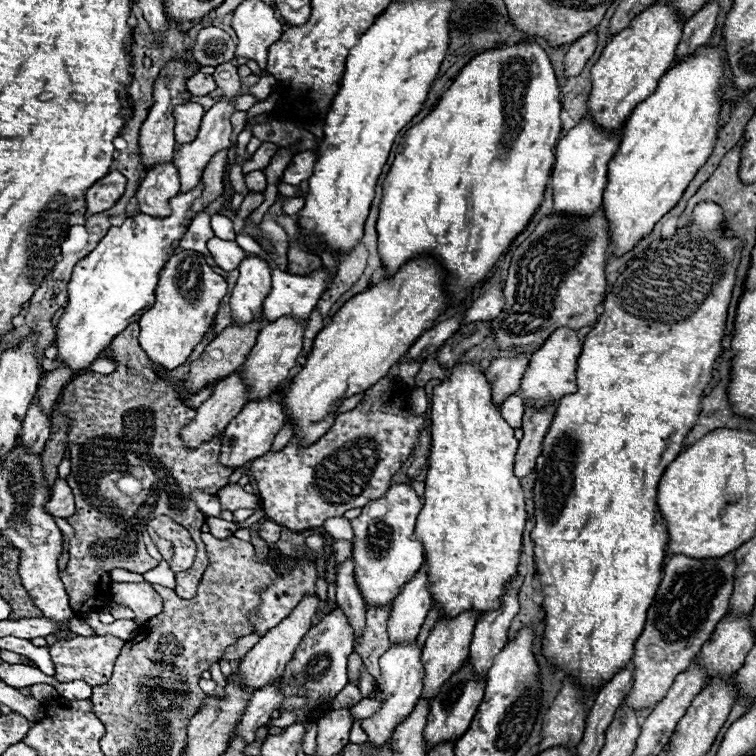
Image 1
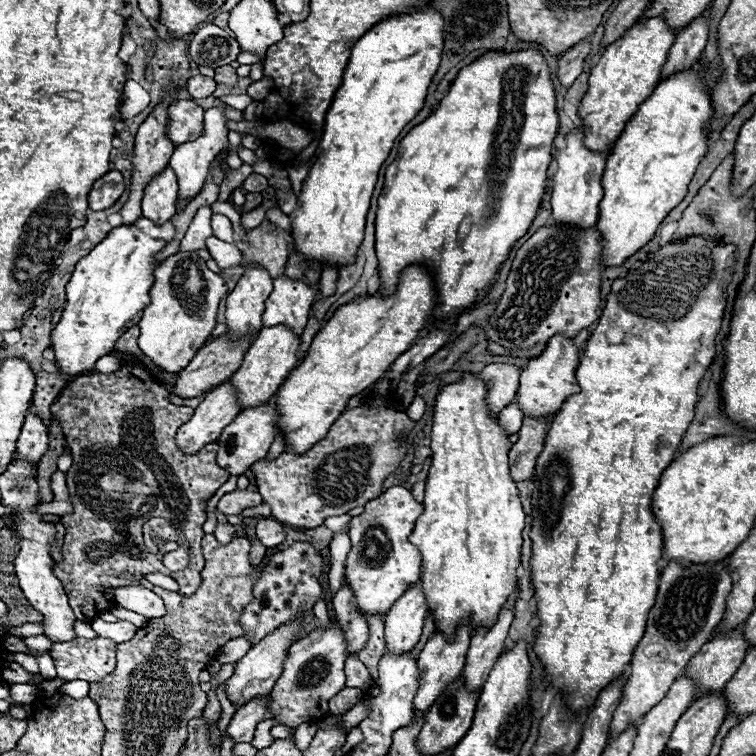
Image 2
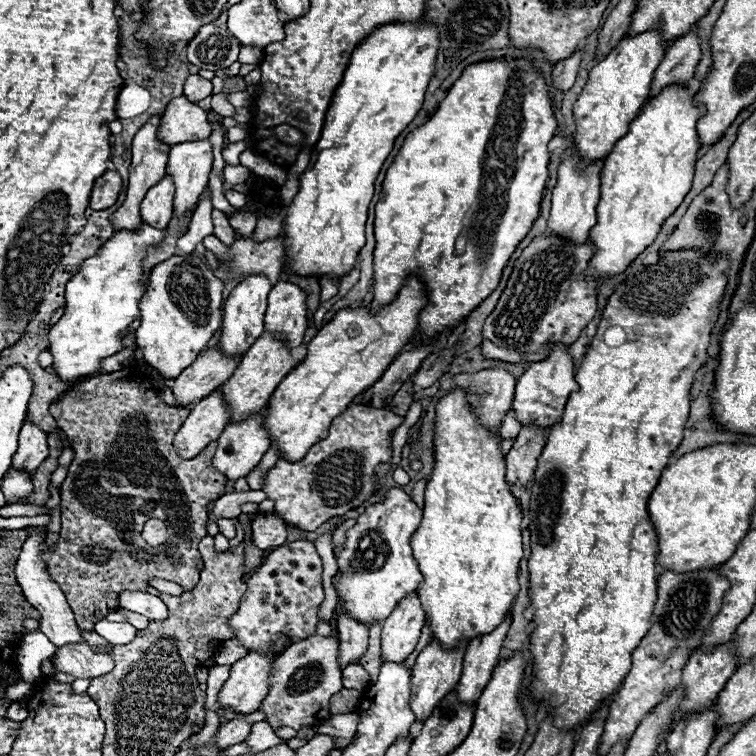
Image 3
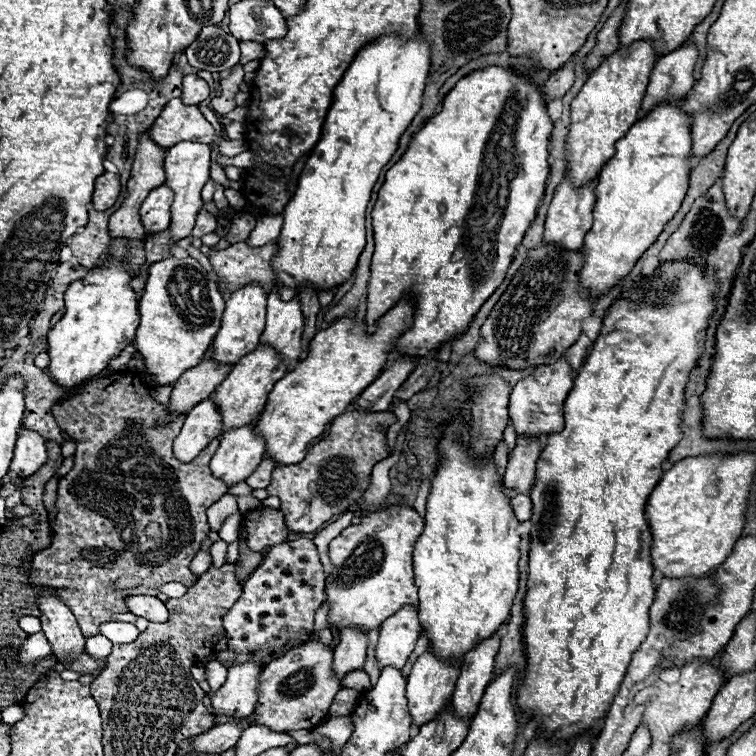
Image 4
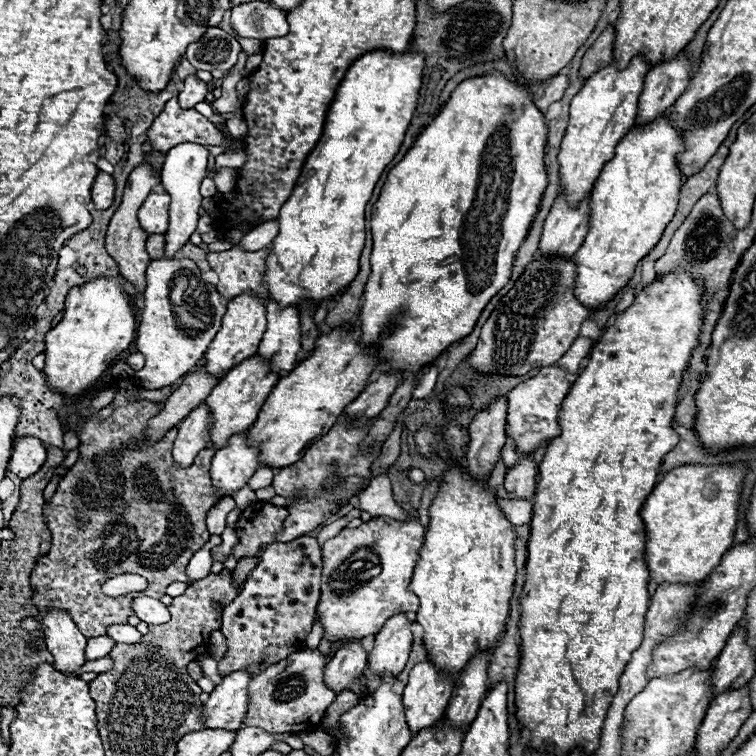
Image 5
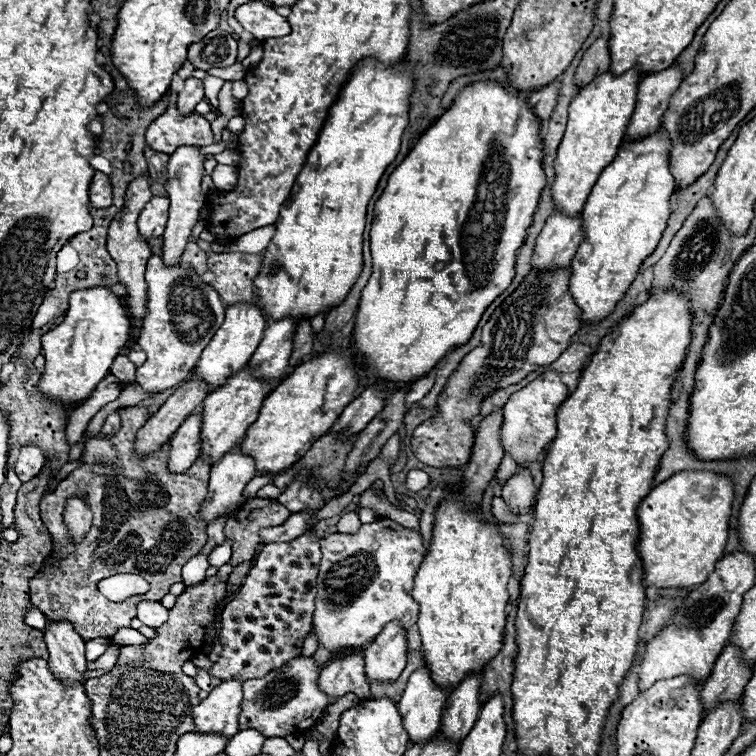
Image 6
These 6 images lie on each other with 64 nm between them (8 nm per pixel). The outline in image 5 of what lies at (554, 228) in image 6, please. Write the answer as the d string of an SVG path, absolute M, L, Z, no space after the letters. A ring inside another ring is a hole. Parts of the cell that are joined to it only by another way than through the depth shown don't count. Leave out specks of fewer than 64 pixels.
M564 192L558 194L544 222L544 232L538 248L542 256L576 254L576 250L582 246L588 232L588 220L590 220L588 202L590 202L590 194L584 200L580 200L578 206L568 206Z

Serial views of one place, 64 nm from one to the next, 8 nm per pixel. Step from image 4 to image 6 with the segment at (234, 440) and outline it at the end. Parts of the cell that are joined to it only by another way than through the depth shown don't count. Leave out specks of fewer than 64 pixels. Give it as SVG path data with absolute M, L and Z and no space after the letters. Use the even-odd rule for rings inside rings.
M236 444L230 452L226 452L218 462L212 464L210 470L210 486L208 486L208 502L202 504L204 520L214 520L216 516L228 514L240 506L242 490L256 476L254 458L240 450Z

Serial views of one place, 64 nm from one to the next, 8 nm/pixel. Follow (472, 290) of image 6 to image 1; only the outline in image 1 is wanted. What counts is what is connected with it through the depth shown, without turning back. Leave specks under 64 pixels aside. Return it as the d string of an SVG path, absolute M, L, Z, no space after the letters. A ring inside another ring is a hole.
M518 42L514 46L502 44L498 48L486 50L486 52L478 54L476 58L472 58L460 70L460 74L454 78L452 86L442 94L442 98L434 106L434 110L422 122L418 122L416 126L412 126L404 134L404 140L402 140L400 150L396 154L396 160L390 166L388 176L384 180L384 196L382 196L382 204L380 204L376 230L378 230L378 252L380 252L382 262L386 266L386 276L396 274L402 264L406 264L408 260L412 260L420 254L436 256L436 260L440 260L440 264L448 272L450 302L464 300L474 286L478 286L482 280L486 280L490 276L490 270L496 266L498 258L506 252L510 242L526 228L532 214L536 212L536 208L542 202L542 194L544 194L544 188L548 184L552 164L554 164L554 148L556 148L558 136L562 132L562 124L560 124L560 110L562 108L560 108L558 96L560 96L560 88L556 82L556 74L554 74L554 66L550 62L550 56L542 46L532 44L532 42Z

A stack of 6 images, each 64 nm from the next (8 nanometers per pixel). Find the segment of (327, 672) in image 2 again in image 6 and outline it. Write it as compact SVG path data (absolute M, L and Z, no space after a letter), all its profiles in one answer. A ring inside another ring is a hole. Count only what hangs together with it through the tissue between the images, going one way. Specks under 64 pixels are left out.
M296 656L288 660L282 668L276 668L262 678L246 680L242 712L238 720L240 730L256 728L268 738L284 738L288 734L300 734L304 730L314 728L322 712L330 706L328 694L318 688L318 676L320 666L312 656Z

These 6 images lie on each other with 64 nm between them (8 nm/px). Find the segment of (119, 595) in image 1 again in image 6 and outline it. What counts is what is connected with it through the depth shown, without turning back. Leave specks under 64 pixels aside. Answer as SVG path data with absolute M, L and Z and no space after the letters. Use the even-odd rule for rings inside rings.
M142 600L136 608L138 608L138 620L140 620L144 626L158 628L160 624L164 624L164 622L168 620L168 608L164 608L160 602Z

